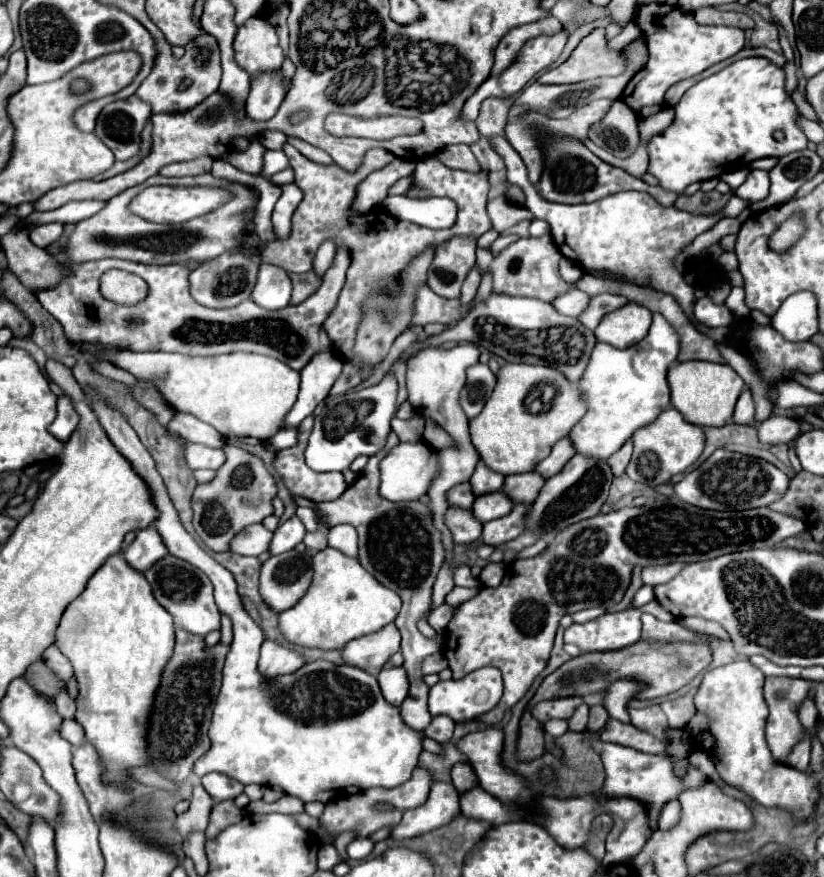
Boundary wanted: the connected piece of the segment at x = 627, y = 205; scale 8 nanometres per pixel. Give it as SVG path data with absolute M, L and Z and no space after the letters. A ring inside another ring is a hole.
M493 136L491 146L503 158L507 166L507 180L523 188L525 198L527 198L525 208L529 208L535 218L541 218L551 226L551 236L565 258L575 260L583 268L617 272L617 274L623 274L625 280L631 284L649 286L649 288L673 294L677 302L681 302L685 314L693 318L693 300L689 302L689 296L693 296L693 286L689 286L683 280L683 274L675 270L673 258L695 236L709 230L719 218L737 216L741 210L745 210L749 206L749 200L733 196L727 202L727 206L715 216L693 216L673 206L669 208L657 206L653 198L649 198L649 194L645 192L621 192L621 194L613 194L613 196L607 196L591 204L575 204L575 206L545 202L543 198L539 198L535 186L529 184L525 164L519 158L519 154L511 148L511 144L503 136ZM641 272L645 272L645 280L641 282L633 280L633 276ZM649 274L655 274L655 276L649 276ZM653 282L661 282L661 284L653 284Z

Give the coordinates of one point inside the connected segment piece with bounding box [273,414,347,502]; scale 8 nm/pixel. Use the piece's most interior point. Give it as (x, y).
(290, 465)

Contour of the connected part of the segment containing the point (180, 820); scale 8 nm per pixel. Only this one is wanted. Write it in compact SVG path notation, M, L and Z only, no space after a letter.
M197 784L193 788L189 810L177 816L177 832L181 834L181 838L187 838L193 832L205 832L211 808L213 808L213 798L205 792L201 784Z

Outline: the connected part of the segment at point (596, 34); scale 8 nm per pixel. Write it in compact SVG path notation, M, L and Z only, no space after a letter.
M593 30L561 66L547 70L537 81L541 84L573 84L591 78L619 75L625 64L623 52L609 52L605 44L605 30Z

